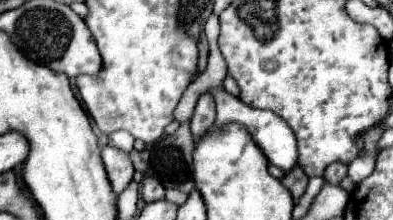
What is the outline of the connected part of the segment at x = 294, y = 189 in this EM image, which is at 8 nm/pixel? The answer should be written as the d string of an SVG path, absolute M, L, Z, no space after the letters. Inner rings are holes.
M295 168L295 170L291 170L281 182L289 188L289 192L293 194L293 200L295 202L299 202L299 198L303 196L303 192L305 192L305 188L307 188L307 174L301 170L301 168Z

